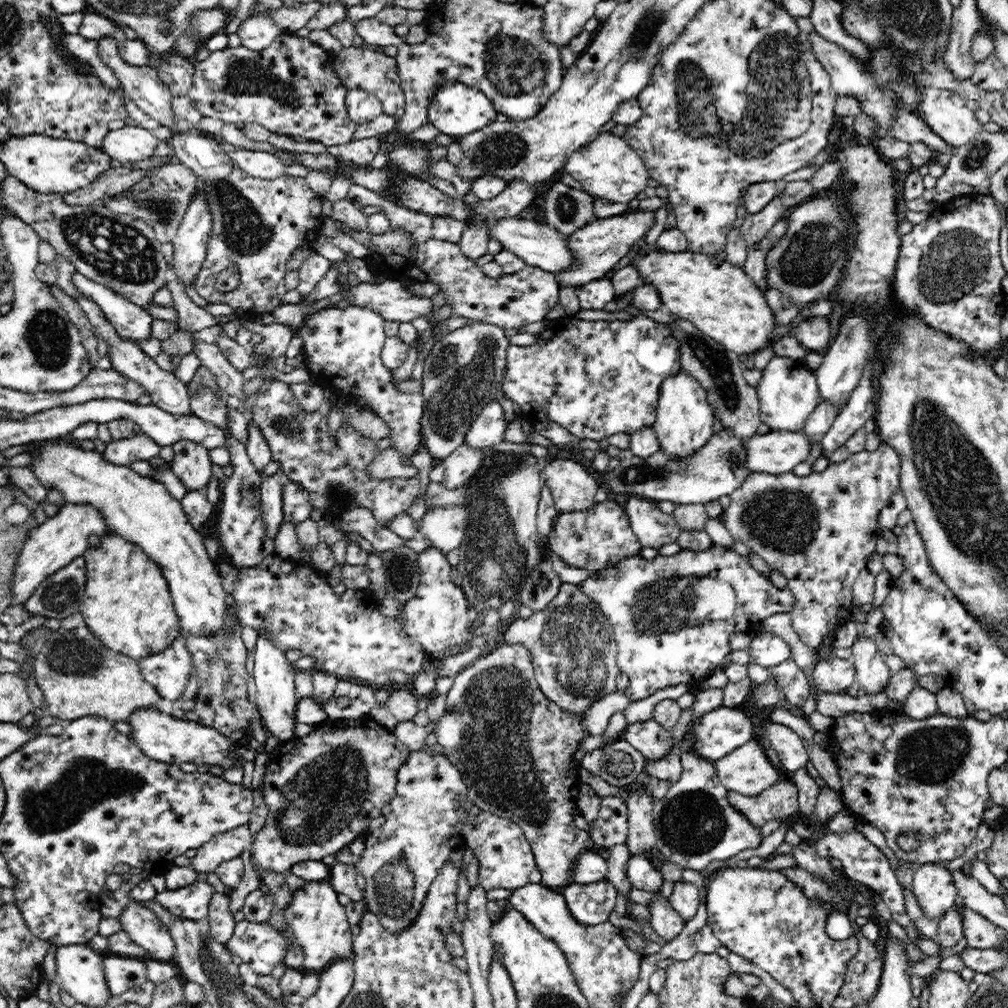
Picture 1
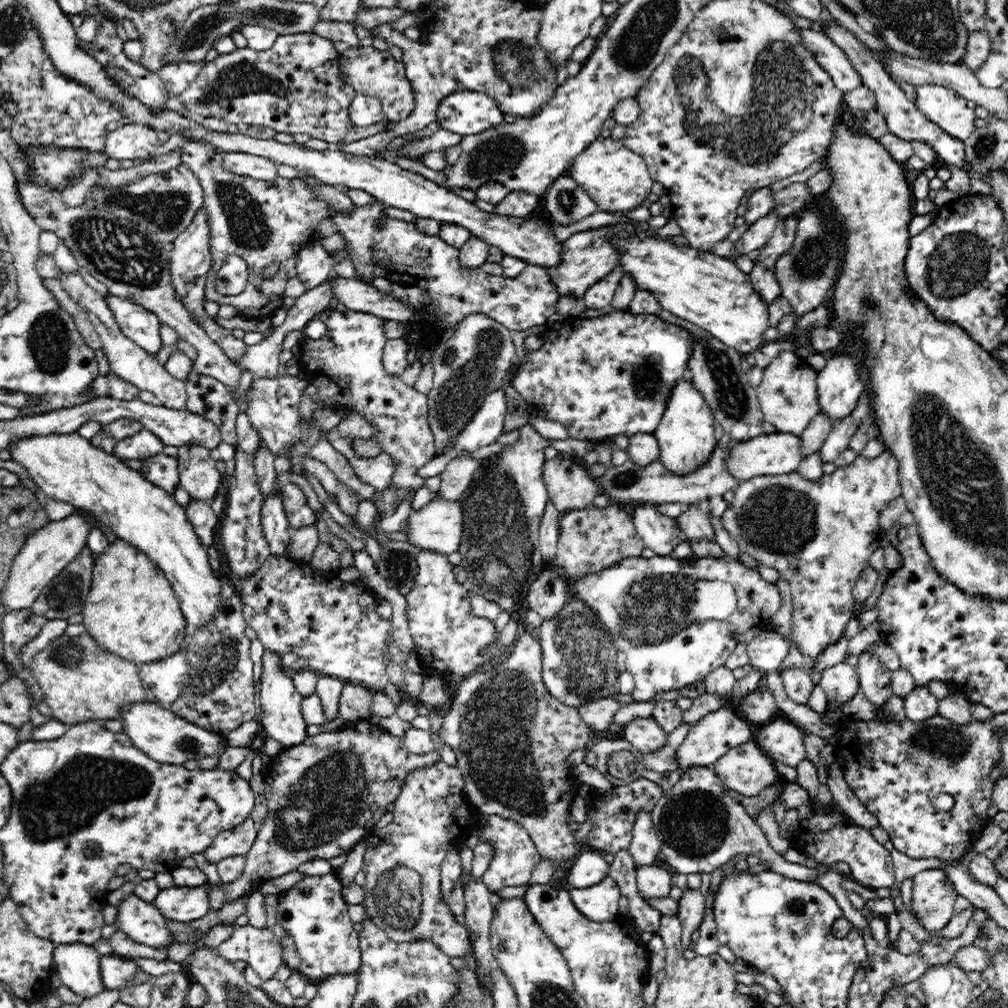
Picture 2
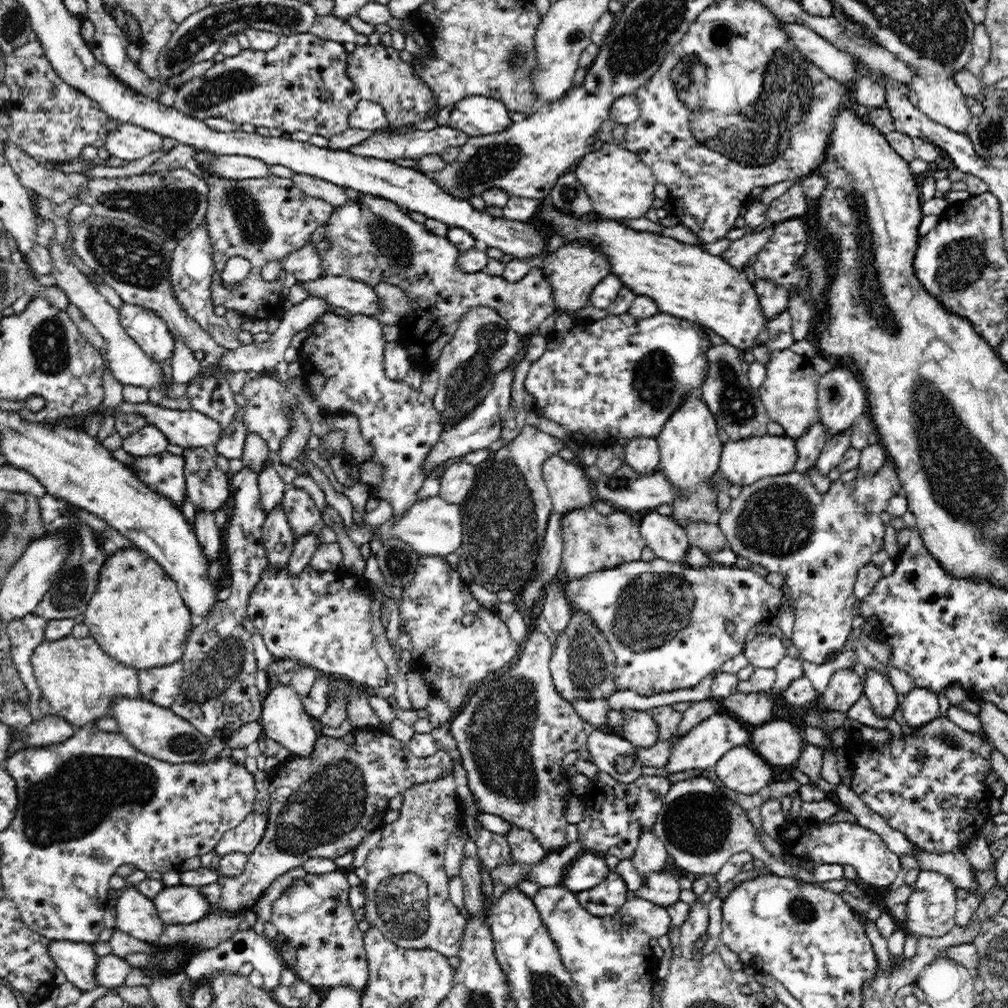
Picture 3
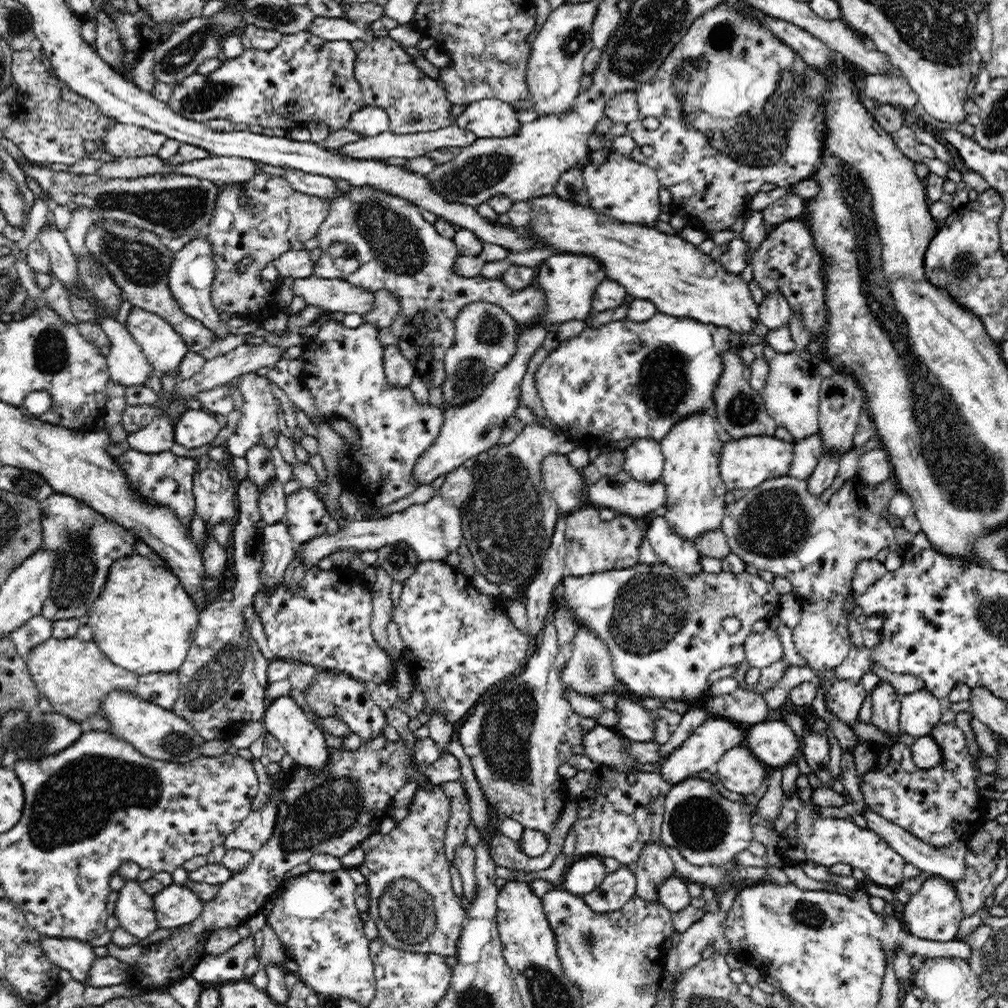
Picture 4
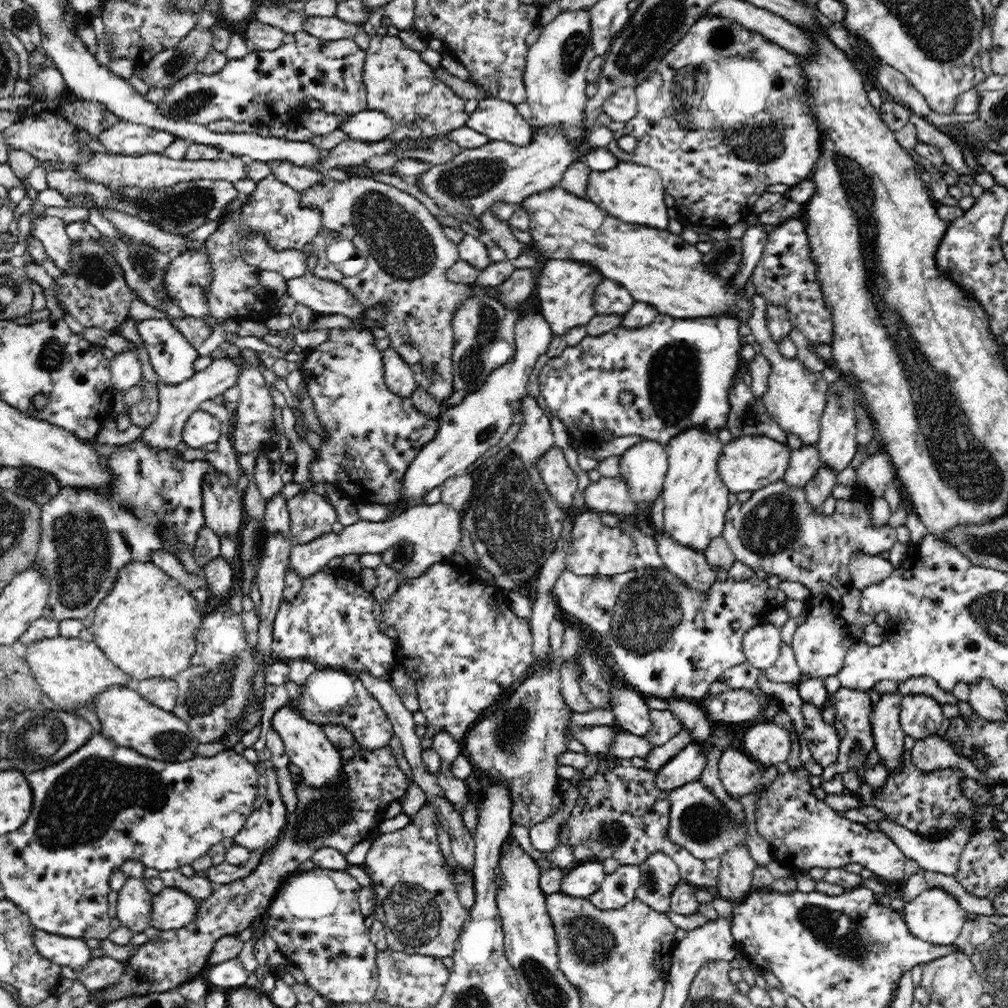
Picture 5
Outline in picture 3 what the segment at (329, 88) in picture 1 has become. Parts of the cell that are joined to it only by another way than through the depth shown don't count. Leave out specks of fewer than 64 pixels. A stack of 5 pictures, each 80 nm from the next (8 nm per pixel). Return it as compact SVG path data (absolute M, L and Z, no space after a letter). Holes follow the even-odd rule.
M310 31L290 36L279 35L278 44L269 51L242 49L236 56L215 62L202 76L188 80L176 90L173 107L202 121L204 118L225 118L238 125L278 128L283 133L302 130L330 139L350 128L349 116L362 100L347 75L348 52L343 45L338 41L324 40Z

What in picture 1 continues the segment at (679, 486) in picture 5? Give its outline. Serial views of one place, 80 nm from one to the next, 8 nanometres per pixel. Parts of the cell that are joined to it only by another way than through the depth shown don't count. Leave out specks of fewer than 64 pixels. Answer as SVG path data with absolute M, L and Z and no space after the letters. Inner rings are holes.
M682 370L662 381L653 427L666 455L679 459L699 449L714 434L714 418L714 409L708 402L706 391L691 374Z

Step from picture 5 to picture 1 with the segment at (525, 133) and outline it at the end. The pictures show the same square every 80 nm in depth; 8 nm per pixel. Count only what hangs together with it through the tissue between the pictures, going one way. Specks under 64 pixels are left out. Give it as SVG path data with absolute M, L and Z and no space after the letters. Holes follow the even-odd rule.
M444 83L437 88L427 110L428 122L438 128L442 134L455 138L476 132L494 122L498 114L489 96L477 88L462 83Z

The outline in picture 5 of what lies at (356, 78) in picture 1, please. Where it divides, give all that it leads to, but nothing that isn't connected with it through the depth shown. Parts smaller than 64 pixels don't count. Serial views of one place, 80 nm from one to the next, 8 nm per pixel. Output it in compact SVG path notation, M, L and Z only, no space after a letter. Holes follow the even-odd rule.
M376 34L371 37L365 53L363 83L367 90L367 108L386 113L393 122L393 131L389 137L396 146L388 150L388 154L395 154L401 160L418 159L431 165L450 162L463 148L447 140L447 134L466 127L469 114L464 111L464 105L467 100L436 79L432 66L420 58L418 51L408 48L400 37ZM404 139L424 139L426 146L399 148L397 142Z

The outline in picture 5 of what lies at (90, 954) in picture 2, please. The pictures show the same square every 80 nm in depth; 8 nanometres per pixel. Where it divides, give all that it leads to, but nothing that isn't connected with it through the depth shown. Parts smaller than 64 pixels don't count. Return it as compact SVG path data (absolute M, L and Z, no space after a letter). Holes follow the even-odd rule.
M34 928L34 944L45 959L60 967L67 966L80 973L90 962L91 948L84 939L71 939L68 936L50 934Z

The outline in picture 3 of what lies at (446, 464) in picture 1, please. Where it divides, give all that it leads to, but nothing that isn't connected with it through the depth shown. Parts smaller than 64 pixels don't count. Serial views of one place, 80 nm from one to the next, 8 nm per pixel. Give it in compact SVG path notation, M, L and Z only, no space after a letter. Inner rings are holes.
M465 460L447 464L444 474L439 478L440 494L445 501L460 504L469 494L476 478L475 466Z

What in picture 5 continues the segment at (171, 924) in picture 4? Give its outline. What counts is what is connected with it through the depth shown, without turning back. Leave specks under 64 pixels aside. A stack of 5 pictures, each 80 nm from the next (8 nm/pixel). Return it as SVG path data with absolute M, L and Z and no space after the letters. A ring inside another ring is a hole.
M164 887L153 895L151 924L159 931L174 930L190 924L197 915L198 899L180 888Z

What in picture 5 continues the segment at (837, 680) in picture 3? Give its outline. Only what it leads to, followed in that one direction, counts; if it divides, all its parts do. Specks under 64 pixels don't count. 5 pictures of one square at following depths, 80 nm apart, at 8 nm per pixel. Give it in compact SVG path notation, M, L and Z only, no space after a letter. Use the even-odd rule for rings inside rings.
M841 687L834 694L832 705L835 708L837 718L842 721L846 729L846 737L840 741L840 754L837 762L826 767L822 772L821 776L824 781L832 780L836 774L846 774L848 768L853 768L853 770L857 770L858 772L863 771L868 754L872 750L876 750L874 737L872 737L872 721L870 722L869 720L869 715L874 712L869 692Z

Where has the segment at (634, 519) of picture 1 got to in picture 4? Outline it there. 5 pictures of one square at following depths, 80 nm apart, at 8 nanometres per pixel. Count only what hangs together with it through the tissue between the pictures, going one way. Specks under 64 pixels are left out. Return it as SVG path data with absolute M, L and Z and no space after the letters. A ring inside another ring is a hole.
M662 516L648 517L645 538L650 541L651 547L660 561L670 566L673 572L682 571L686 575L693 575L703 571L702 565L700 565L699 550L696 548L695 543L676 534L676 531L670 527L670 523L666 521L666 518Z

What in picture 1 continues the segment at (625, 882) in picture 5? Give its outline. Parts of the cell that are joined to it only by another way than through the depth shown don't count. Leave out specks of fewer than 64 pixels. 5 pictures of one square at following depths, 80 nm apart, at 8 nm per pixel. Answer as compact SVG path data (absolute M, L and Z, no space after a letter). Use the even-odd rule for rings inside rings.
M607 879L592 884L569 882L561 888L566 906L576 922L594 926L608 921L618 892Z

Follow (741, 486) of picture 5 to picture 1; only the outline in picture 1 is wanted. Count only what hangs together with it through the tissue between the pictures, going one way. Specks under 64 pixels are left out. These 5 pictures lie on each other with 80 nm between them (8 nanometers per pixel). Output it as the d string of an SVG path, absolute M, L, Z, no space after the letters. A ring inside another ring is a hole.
M768 431L765 434L754 435L744 440L746 447L746 460L744 467L752 473L768 473L781 475L792 472L794 466L804 462L812 450L812 443L804 434L804 431Z

